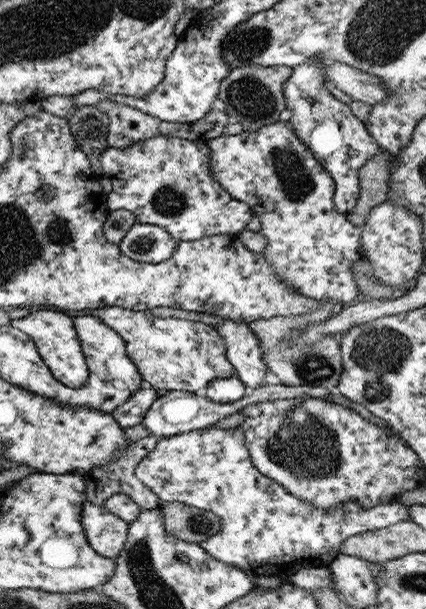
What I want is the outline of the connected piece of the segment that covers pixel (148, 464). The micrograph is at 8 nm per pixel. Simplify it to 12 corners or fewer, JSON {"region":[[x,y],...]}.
{"region":[[240,426],[160,439],[134,475],[211,511],[200,547],[257,578],[328,567],[410,519],[319,509],[259,471]]}

